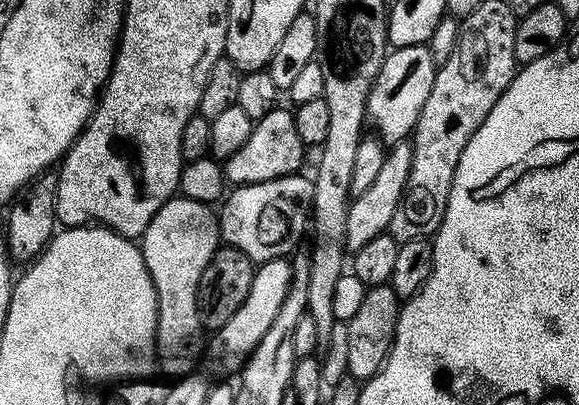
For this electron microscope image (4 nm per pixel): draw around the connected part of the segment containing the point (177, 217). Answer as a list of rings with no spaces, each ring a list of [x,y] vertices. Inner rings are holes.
[[[176,195],[158,209],[139,243],[158,297],[157,363],[171,379],[194,372],[205,347],[205,333],[198,315],[198,284],[221,245],[218,216],[210,209],[206,202]]]

